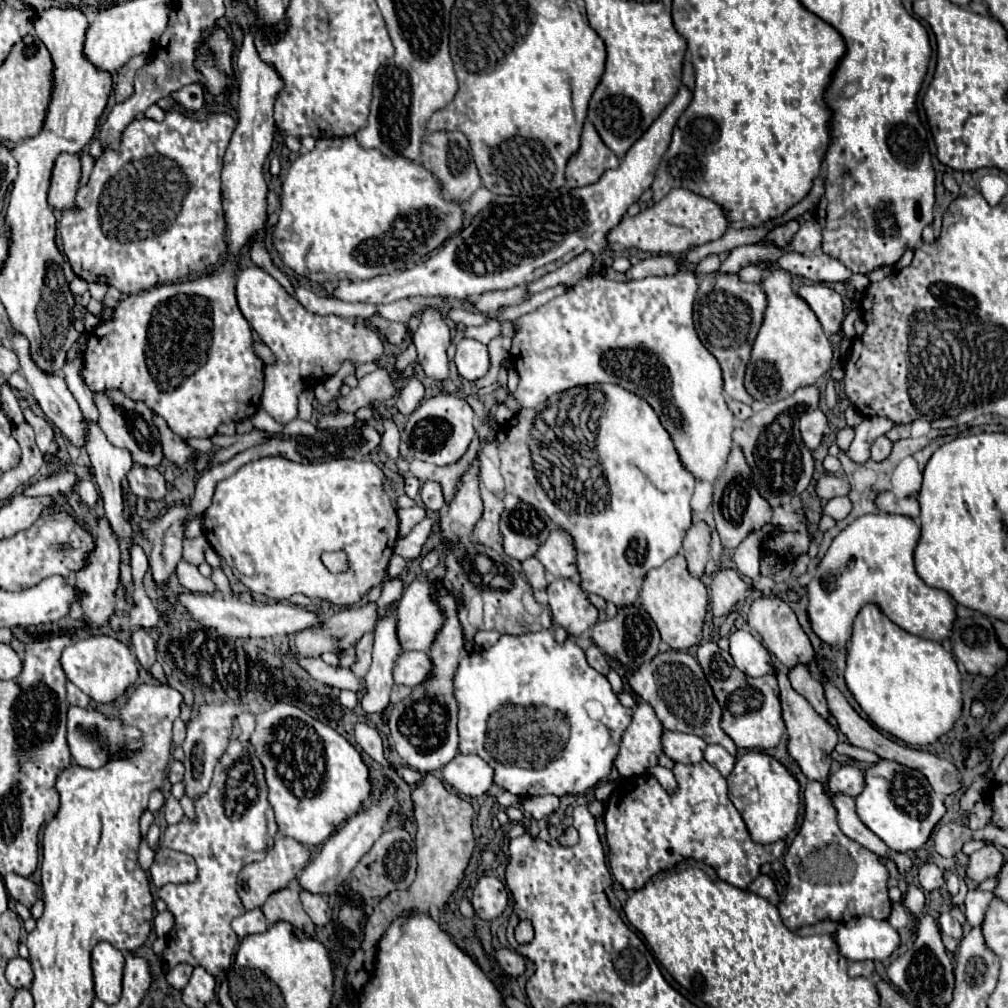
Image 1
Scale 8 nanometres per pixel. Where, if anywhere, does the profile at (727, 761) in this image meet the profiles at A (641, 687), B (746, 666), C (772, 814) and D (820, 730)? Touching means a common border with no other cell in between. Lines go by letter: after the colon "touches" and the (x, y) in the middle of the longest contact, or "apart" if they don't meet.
A: touches (723, 747)
B: apart
C: touches (732, 769)
D: apart

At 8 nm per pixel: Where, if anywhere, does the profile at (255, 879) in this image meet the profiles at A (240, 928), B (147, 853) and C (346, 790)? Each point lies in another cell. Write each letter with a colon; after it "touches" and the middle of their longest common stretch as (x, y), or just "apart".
A: touches (253, 908)
B: apart
C: touches (294, 840)

